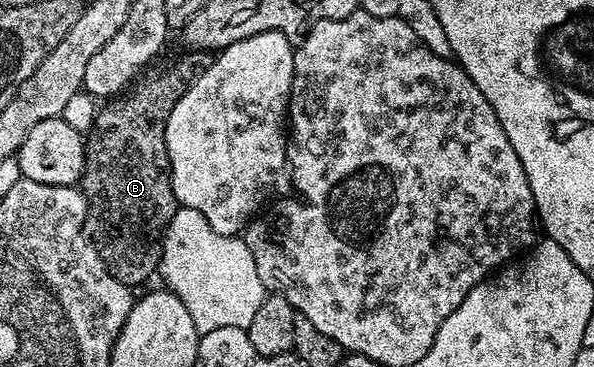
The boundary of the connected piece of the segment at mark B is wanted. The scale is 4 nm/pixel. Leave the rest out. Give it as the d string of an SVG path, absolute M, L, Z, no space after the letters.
M188 50L185 53L169 68L164 68L153 76L145 75L137 79L127 94L105 103L108 105L97 114L92 133L87 133L86 136L82 191L88 200L90 224L91 227L96 227L95 239L98 241L102 262L110 270L110 274L118 278L118 282L129 286L144 284L151 276L157 275L164 231L168 228L168 216L172 216L172 197L175 194L164 137L170 110L174 110L178 98L182 98L182 94L192 83L194 73L206 71L214 59L213 53L208 50Z

